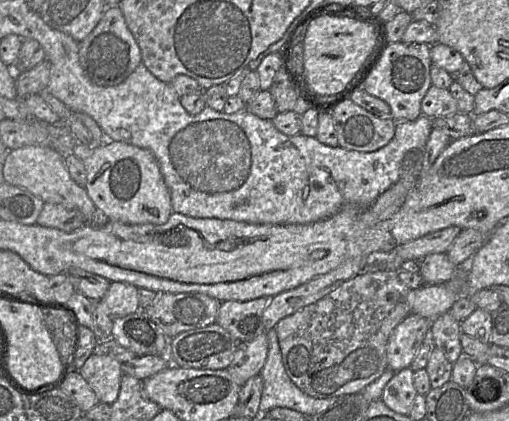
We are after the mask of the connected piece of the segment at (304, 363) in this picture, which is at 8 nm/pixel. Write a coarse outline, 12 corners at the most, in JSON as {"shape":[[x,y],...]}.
{"shape":[[397,271],[360,273],[274,329],[313,398],[361,392],[411,313]]}

